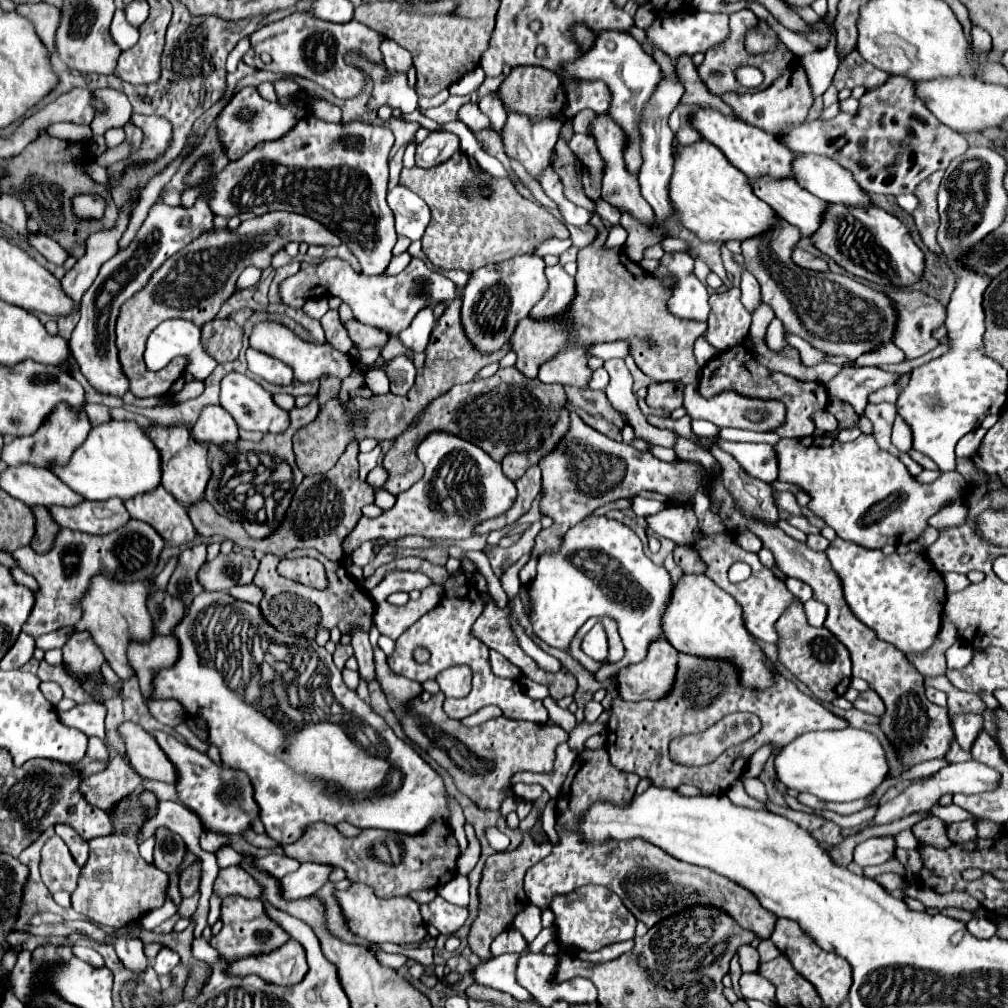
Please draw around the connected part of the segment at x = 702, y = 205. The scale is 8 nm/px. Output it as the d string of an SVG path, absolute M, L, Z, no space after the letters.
M696 141L692 145L678 143L674 147L674 173L668 195L682 227L696 233L702 241L744 241L776 225L776 213L754 195L748 177L732 167L718 147L706 141Z

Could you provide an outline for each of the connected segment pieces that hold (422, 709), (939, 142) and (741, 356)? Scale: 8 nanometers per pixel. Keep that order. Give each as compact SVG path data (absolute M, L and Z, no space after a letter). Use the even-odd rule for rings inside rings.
M442 693L434 695L430 701L422 701L420 697L412 699L400 725L406 737L444 767L452 775L456 787L480 809L500 809L502 801L512 795L510 779L514 773L548 773L554 765L556 747L568 741L568 733L556 725L514 721L504 715L478 727L466 727L444 713L442 701Z
M892 77L880 89L866 93L854 115L840 113L828 121L804 121L776 133L776 139L794 153L828 155L852 171L864 191L882 195L914 193L928 175L946 169L952 159L962 155L968 149L968 141L942 125L912 87L912 81L906 77Z
M744 345L730 347L722 351L716 359L702 367L700 373L700 393L704 397L716 395L718 391L738 391L746 397L760 397L760 399L780 399L786 403L786 423L776 429L780 437L806 437L814 433L814 423L810 415L816 411L826 409L828 391L822 383L802 383L790 375L770 371L768 367L760 365L754 359L754 353Z

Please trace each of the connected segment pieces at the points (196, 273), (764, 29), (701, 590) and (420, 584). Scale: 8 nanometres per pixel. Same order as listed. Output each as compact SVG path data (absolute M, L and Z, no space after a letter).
M272 211L254 219L244 221L236 231L230 229L212 229L194 239L190 245L180 249L176 255L166 259L166 263L152 275L150 283L136 293L128 303L124 303L118 323L116 323L116 347L118 359L124 375L130 381L130 391L136 397L156 397L168 393L170 385L184 373L186 359L178 357L168 363L160 373L152 373L144 363L144 345L148 335L156 325L166 319L188 319L192 323L204 325L212 321L220 309L220 305L236 293L238 275L248 267L256 265L266 269L272 261L272 255L286 247L286 243L298 241L308 245L324 245L338 247L340 239L328 231L322 223L308 219L298 213Z
M758 19L758 25L752 27L744 37L744 47L752 55L774 51L778 45L782 45L782 41L778 39L778 33L764 19Z
M682 573L682 577L672 587L672 599L666 607L664 623L664 639L676 647L680 653L700 655L700 657L718 657L728 659L740 669L740 681L744 687L764 689L772 683L772 673L766 667L766 655L756 645L756 639L744 627L742 609L706 575Z
M392 569L386 573L386 577L370 591L372 601L378 603L378 599L386 599L388 595L396 593L396 591L406 591L410 593L412 589L426 589L432 581L418 571L400 571L400 569Z

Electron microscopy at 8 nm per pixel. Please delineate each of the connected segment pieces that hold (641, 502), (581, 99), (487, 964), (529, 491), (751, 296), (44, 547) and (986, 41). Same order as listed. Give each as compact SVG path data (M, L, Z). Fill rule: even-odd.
M634 497L634 503L632 503L632 513L638 515L638 517L647 517L657 514L666 507L664 502L647 499L643 497Z
M582 81L576 85L564 85L564 91L566 91L566 107L564 107L566 117L574 117L582 109L592 109L598 115L608 113L612 97L606 83Z
M500 955L500 957L492 957L490 961L482 961L472 973L478 985L488 985L492 989L500 989L504 993L510 993L512 997L516 997L518 1001L528 1001L532 999L532 1003L538 1003L532 995L528 995L528 991L524 987L520 987L516 983L514 977L514 967L516 967L516 957L514 955Z
M532 465L520 479L516 479L516 489L518 489L518 497L514 501L514 505L504 513L504 515L498 515L496 519L488 519L484 523L480 523L480 527L476 527L476 535L484 535L484 533L490 533L494 529L502 529L506 525L512 525L518 521L518 517L522 517L532 501L538 497L540 493L540 467L538 465Z
M746 269L742 271L742 303L744 303L744 307L748 311L756 309L762 303L762 299L760 299L760 285L754 279L754 275L750 271L746 271Z
M32 507L32 513L36 515L36 535L30 543L30 547L36 553L44 553L44 551L48 551L48 547L52 547L54 537L56 537L60 527L52 521L46 507Z
M982 27L972 29L972 41L974 41L976 53L988 53L992 49L992 39L990 39L988 31L984 31Z

